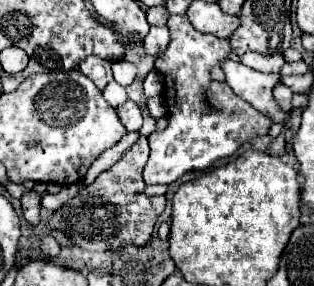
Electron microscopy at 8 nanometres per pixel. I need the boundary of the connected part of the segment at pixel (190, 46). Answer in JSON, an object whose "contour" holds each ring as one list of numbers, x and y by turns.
{"contour":[[169,16,171,42,167,50,155,60,155,70,161,74,163,92,167,102,167,128,149,136,151,154,143,170,145,184,173,184,187,172,205,170,219,158,231,156,241,144,253,136,269,132,273,120,255,110,247,100,239,98,227,82,213,78,211,70,229,60,229,40,197,32,187,16]]}

